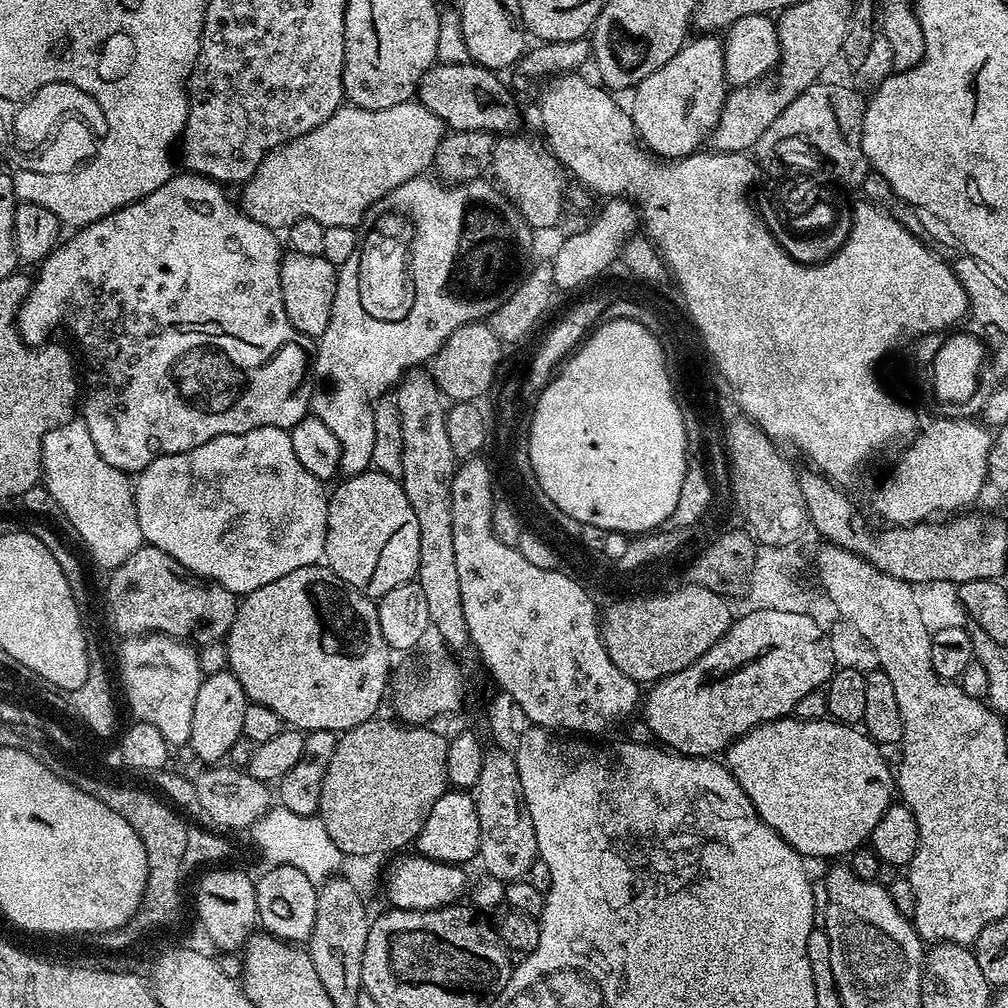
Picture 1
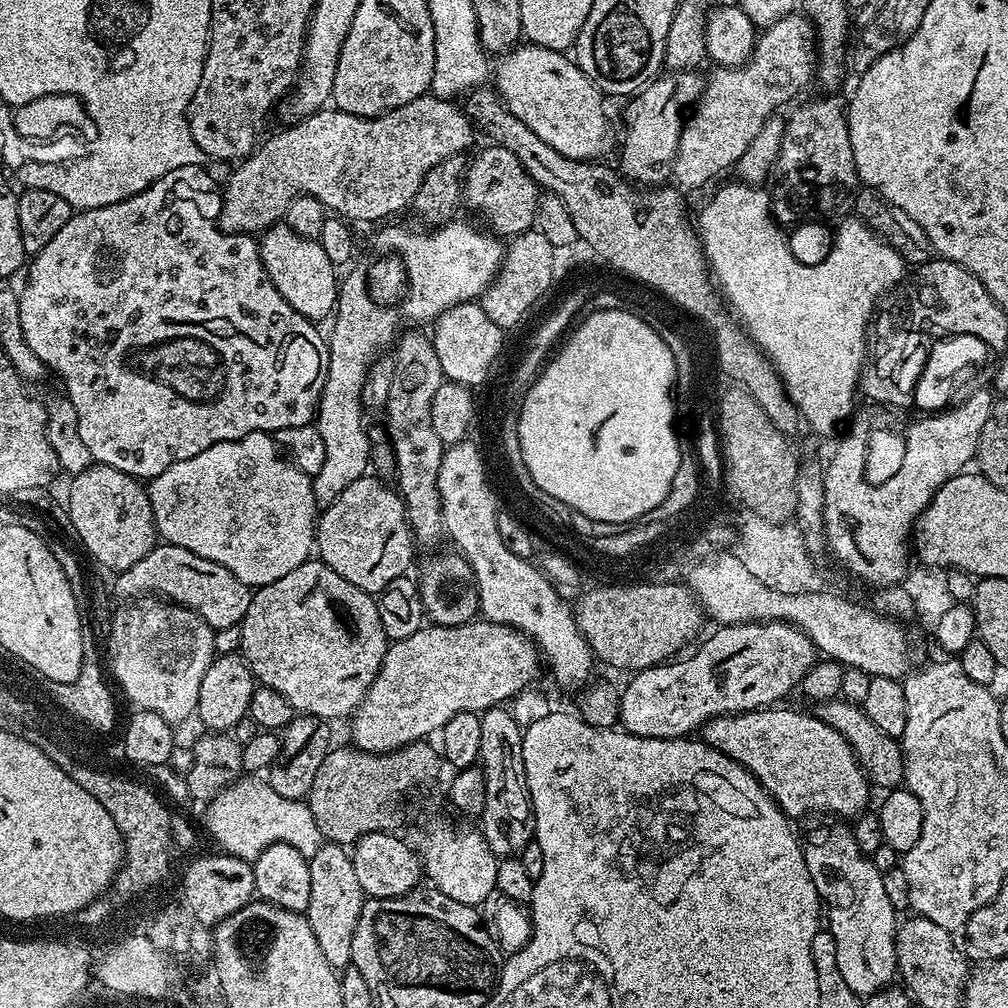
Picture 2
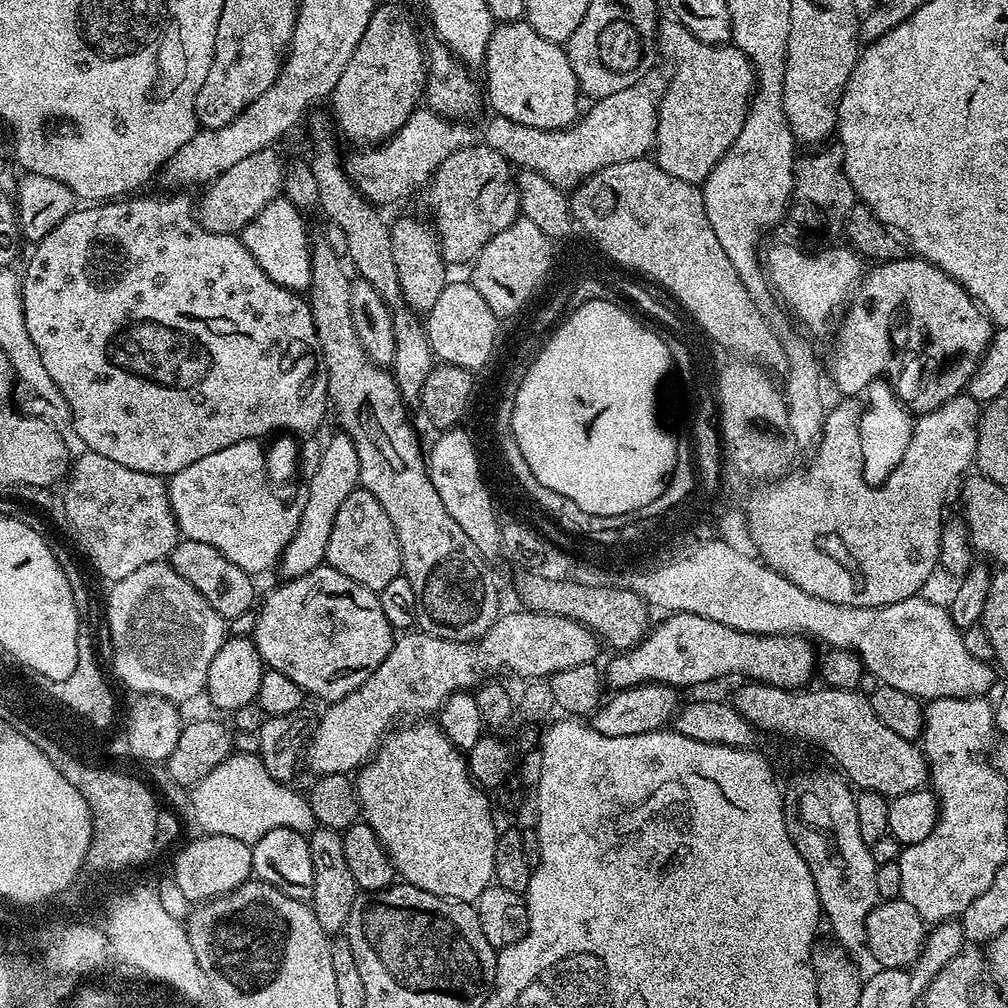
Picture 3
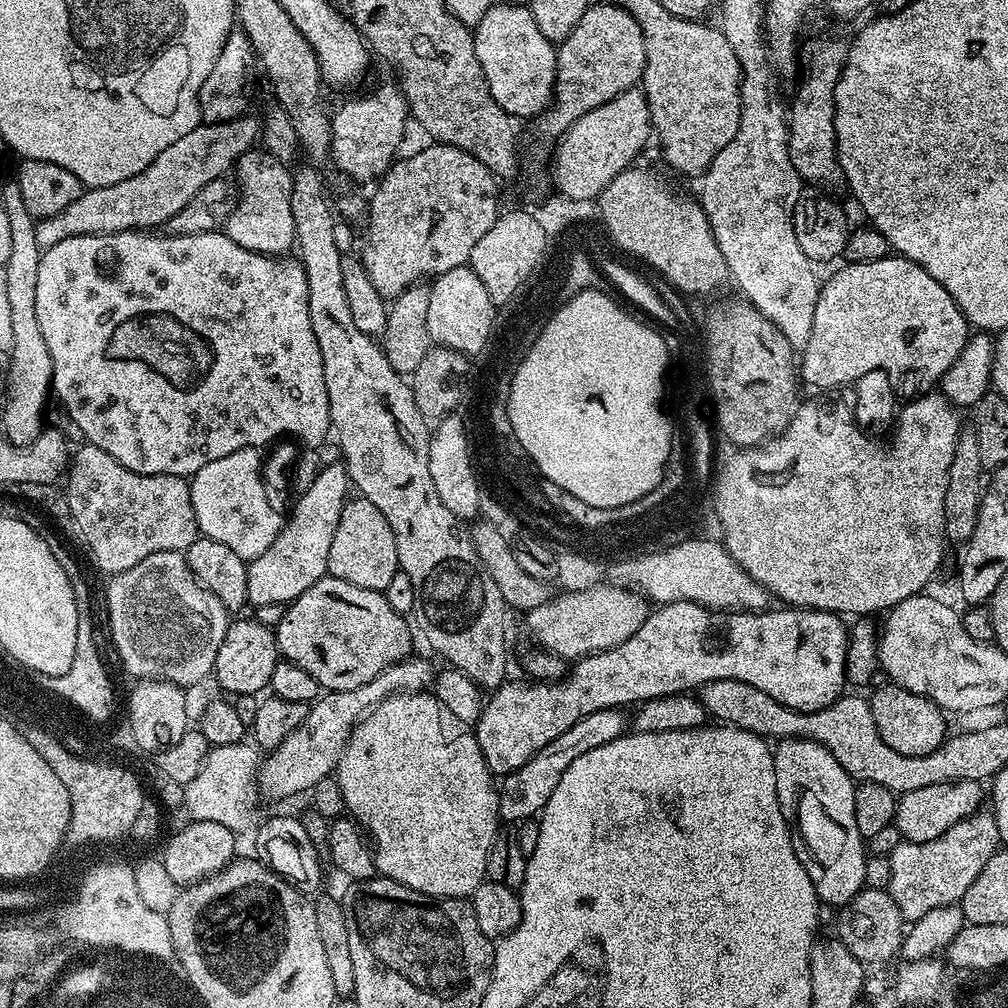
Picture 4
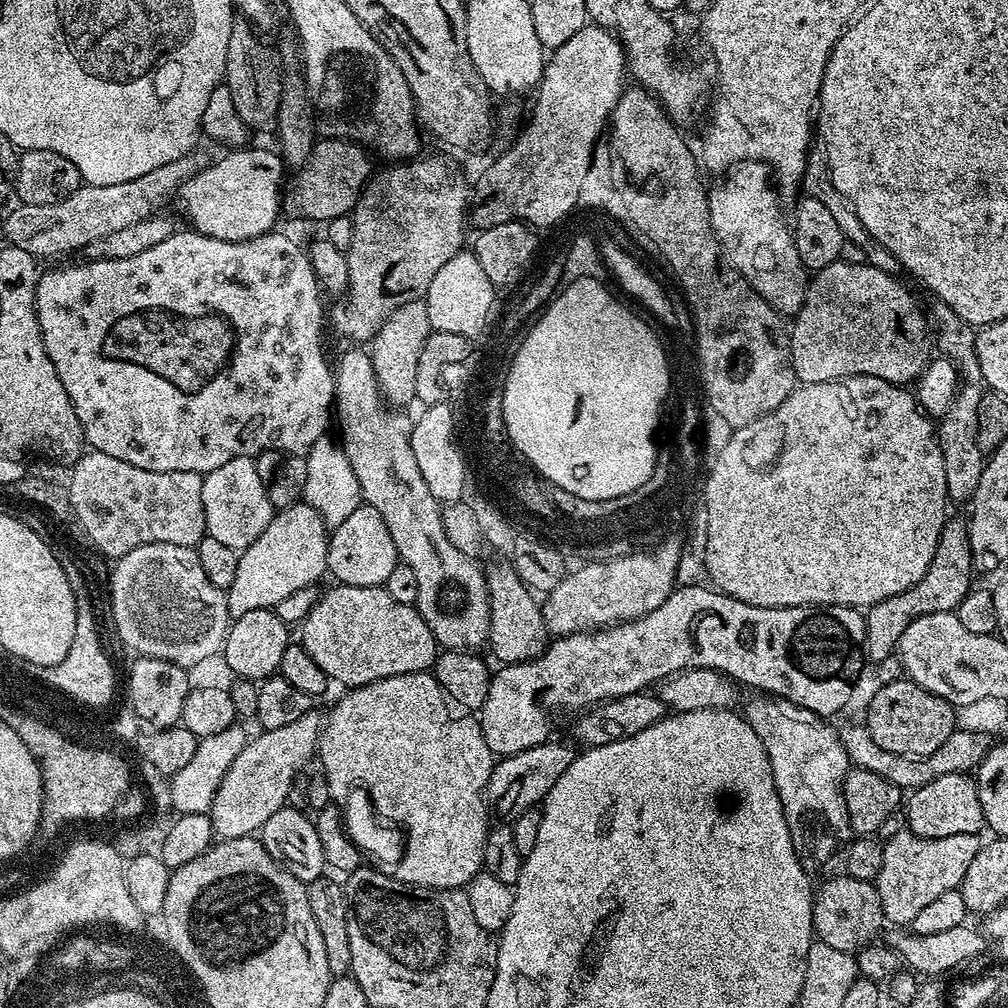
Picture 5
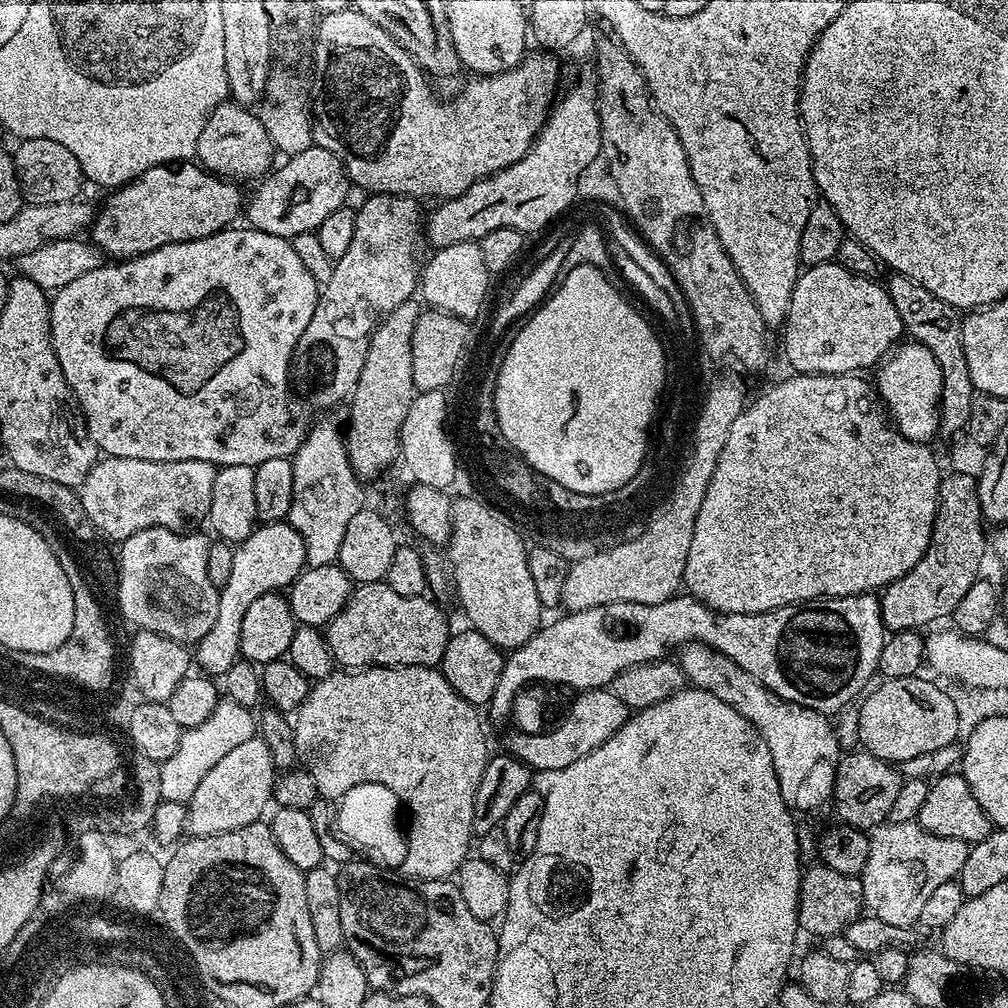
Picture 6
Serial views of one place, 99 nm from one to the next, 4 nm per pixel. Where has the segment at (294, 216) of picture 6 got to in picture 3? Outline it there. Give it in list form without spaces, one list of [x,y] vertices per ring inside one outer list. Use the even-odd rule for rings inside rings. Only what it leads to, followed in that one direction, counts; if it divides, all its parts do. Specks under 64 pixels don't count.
[[[381,3],[362,34],[362,42],[358,42],[350,62],[346,62],[346,70],[342,70],[342,78],[338,78],[338,86],[334,86],[332,91],[330,112],[335,127],[341,133],[344,131],[356,146],[375,146],[394,135],[407,122],[410,113],[416,111],[421,103],[425,88],[426,52],[423,47],[420,49],[420,36],[411,18],[398,5]]]

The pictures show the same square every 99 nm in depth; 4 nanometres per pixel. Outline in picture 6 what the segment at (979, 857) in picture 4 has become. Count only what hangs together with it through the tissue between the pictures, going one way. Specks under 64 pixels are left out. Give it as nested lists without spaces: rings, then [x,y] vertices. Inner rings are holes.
[[[885,822],[871,829],[868,841],[870,858],[866,858],[866,866],[859,875],[864,908],[871,915],[882,918],[882,922],[903,928],[912,928],[919,921],[922,905],[942,882],[959,877],[969,849],[961,840],[930,834],[919,822]]]

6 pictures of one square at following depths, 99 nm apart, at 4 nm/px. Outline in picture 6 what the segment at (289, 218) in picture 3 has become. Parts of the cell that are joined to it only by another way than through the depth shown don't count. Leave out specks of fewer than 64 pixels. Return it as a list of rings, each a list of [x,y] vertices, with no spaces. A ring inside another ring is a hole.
[[[196,162],[159,164],[136,180],[109,191],[90,225],[90,239],[113,261],[132,260],[167,244],[197,240],[221,232],[242,212],[242,196],[233,181],[205,172]]]

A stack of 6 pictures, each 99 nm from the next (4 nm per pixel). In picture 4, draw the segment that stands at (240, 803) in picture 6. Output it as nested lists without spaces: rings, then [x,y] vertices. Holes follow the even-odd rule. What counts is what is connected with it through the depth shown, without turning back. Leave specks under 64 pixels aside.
[[[409,658],[390,665],[378,678],[370,678],[366,686],[354,690],[325,691],[309,707],[304,722],[296,727],[280,745],[263,757],[256,774],[261,797],[284,800],[287,796],[307,793],[318,782],[329,779],[335,773],[336,763],[350,738],[352,729],[386,697],[398,692],[423,692],[433,683],[434,667],[428,660]]]

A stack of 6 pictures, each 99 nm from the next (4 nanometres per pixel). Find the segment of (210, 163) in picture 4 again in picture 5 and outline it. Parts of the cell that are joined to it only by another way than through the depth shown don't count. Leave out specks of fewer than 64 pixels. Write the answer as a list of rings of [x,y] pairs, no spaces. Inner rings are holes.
[[[189,154],[174,162],[166,162],[166,166],[158,166],[158,170],[150,170],[150,174],[142,174],[142,178],[134,178],[131,182],[118,182],[114,186],[81,183],[70,198],[62,198],[46,206],[17,203],[16,209],[4,220],[4,236],[8,239],[5,241],[37,258],[64,256],[79,248],[80,251],[87,249],[90,242],[106,238],[106,234],[114,234],[133,222],[142,222],[148,216],[157,215],[163,209],[160,207],[171,196],[173,199],[181,186],[191,180],[201,167],[202,161],[196,154]]]

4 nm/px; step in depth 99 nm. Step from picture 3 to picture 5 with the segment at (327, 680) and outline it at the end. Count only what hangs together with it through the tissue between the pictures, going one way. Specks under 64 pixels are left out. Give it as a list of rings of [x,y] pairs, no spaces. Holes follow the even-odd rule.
[[[332,586],[306,614],[298,632],[306,654],[322,666],[329,681],[337,680],[345,689],[398,674],[429,671],[438,655],[436,639],[422,614],[413,605],[394,602],[384,586]]]

